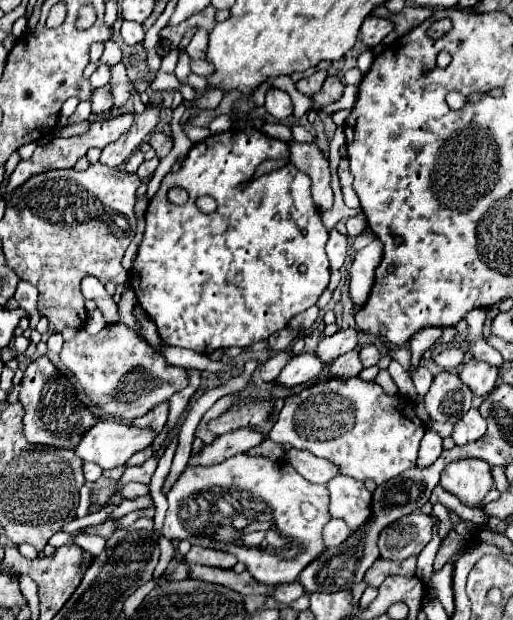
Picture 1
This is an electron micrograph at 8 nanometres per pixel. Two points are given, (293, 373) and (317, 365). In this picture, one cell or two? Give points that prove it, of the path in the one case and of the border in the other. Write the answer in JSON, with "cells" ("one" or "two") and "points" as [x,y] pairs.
{"cells":"one","points":[[292,369]]}

